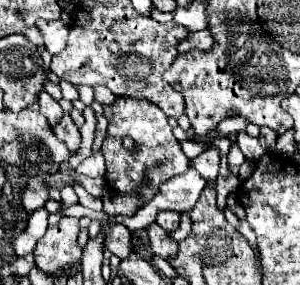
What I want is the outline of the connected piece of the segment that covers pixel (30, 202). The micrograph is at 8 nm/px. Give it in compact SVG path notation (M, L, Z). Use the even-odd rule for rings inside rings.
M30 179L28 181L28 189L24 191L20 205L26 211L26 215L30 215L34 209L44 207L44 203L48 201L48 191L46 191L46 183L42 179Z

